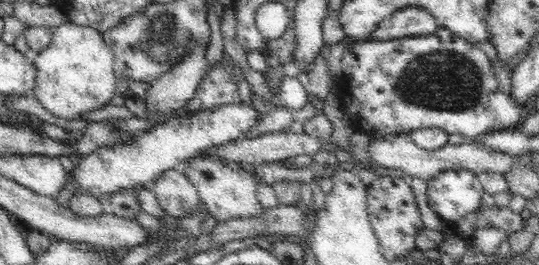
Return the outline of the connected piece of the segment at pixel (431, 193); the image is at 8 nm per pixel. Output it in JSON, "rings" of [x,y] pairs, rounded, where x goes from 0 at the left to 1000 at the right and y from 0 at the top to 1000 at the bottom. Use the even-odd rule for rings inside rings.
{"rings":[[[829,642],[790,683],[794,766],[837,857],[861,864],[870,808],[891,789],[894,702],[883,653],[870,642]]]}

